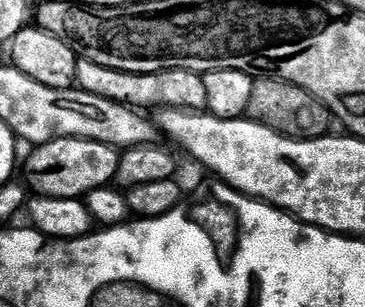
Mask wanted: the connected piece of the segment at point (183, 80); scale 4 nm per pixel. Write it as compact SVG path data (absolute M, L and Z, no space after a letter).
M77 58L75 86L82 91L93 91L98 97L114 99L123 107L133 109L200 109L205 106L203 74L186 69L159 71L156 75L131 75L118 69L94 65L94 61Z

